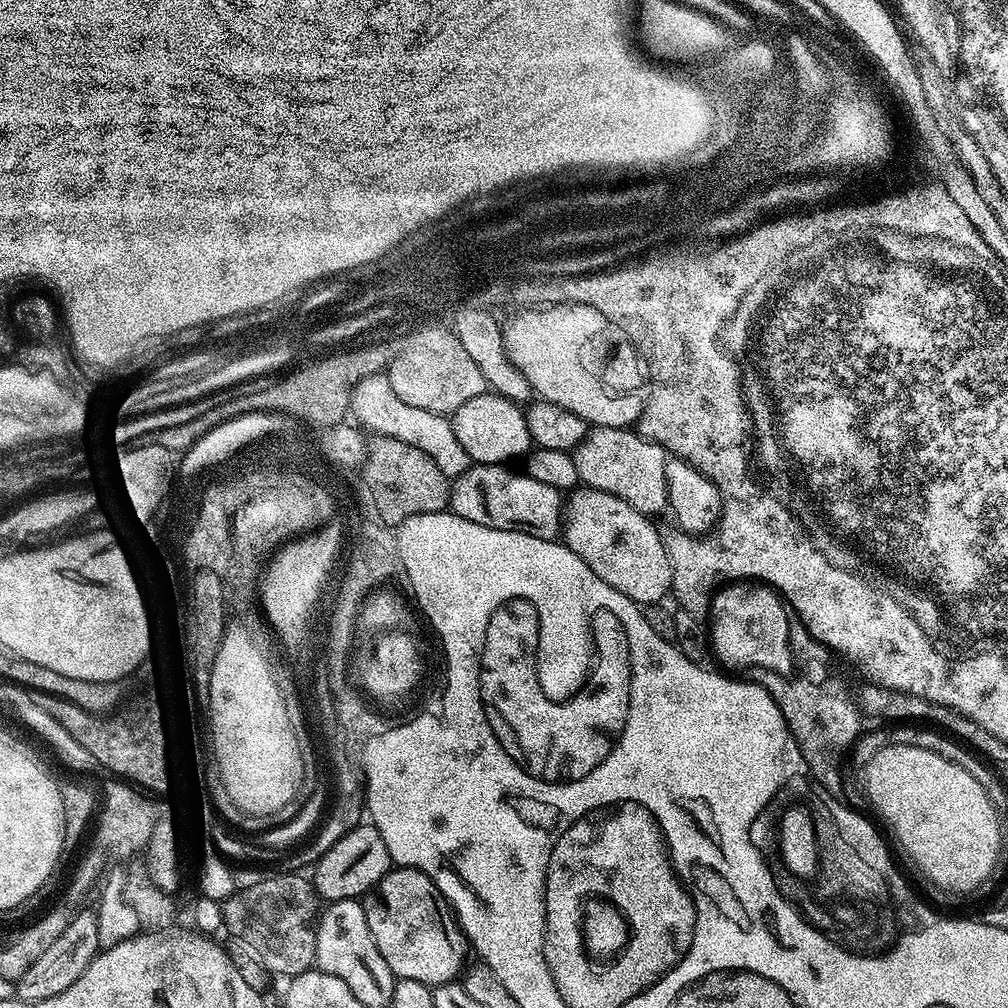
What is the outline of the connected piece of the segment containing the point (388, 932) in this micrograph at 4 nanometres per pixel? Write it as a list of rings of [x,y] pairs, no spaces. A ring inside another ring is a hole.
[[[393,867],[374,885],[371,892],[363,897],[362,903],[366,926],[370,926],[370,934],[382,958],[386,958],[386,966],[390,966],[397,980],[414,978],[414,982],[435,986],[451,984],[461,975],[466,964],[464,955],[470,952],[469,945],[448,900],[426,873],[418,871],[417,868]]]

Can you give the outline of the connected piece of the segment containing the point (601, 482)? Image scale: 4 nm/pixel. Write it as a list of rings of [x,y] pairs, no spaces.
[[[593,427],[574,453],[580,484],[622,498],[647,516],[667,509],[665,462],[668,453],[660,444],[640,436],[637,431],[618,427]]]

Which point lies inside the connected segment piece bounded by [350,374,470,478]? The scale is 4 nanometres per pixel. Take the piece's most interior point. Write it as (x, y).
(376, 404)

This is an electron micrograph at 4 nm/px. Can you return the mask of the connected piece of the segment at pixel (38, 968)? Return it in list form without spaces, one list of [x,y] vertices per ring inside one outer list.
[[[78,914],[66,926],[66,930],[43,951],[38,960],[15,981],[15,999],[38,1002],[42,998],[54,998],[54,994],[62,994],[66,986],[74,986],[74,982],[78,982],[78,974],[82,974],[82,970],[90,966],[101,948],[96,914]]]

